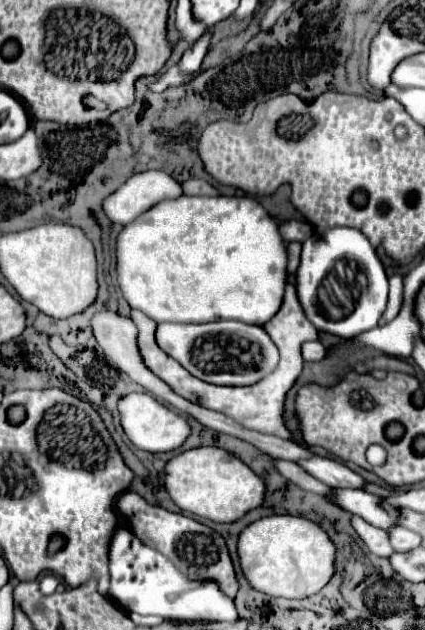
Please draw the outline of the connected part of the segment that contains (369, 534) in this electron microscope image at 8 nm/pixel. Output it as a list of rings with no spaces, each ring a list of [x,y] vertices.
[[[351,517],[351,527],[357,531],[357,535],[363,539],[363,543],[369,547],[369,551],[377,557],[389,557],[393,553],[387,533],[379,527],[369,525],[361,517]]]

